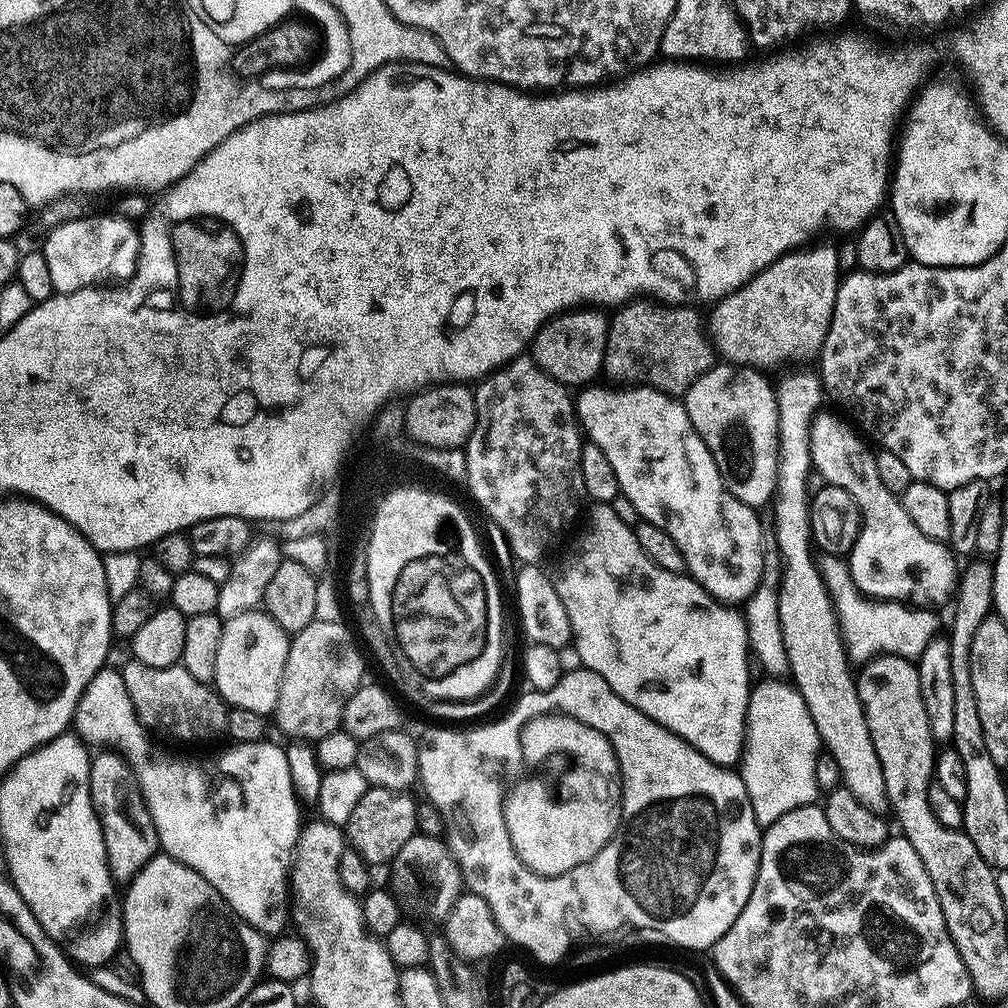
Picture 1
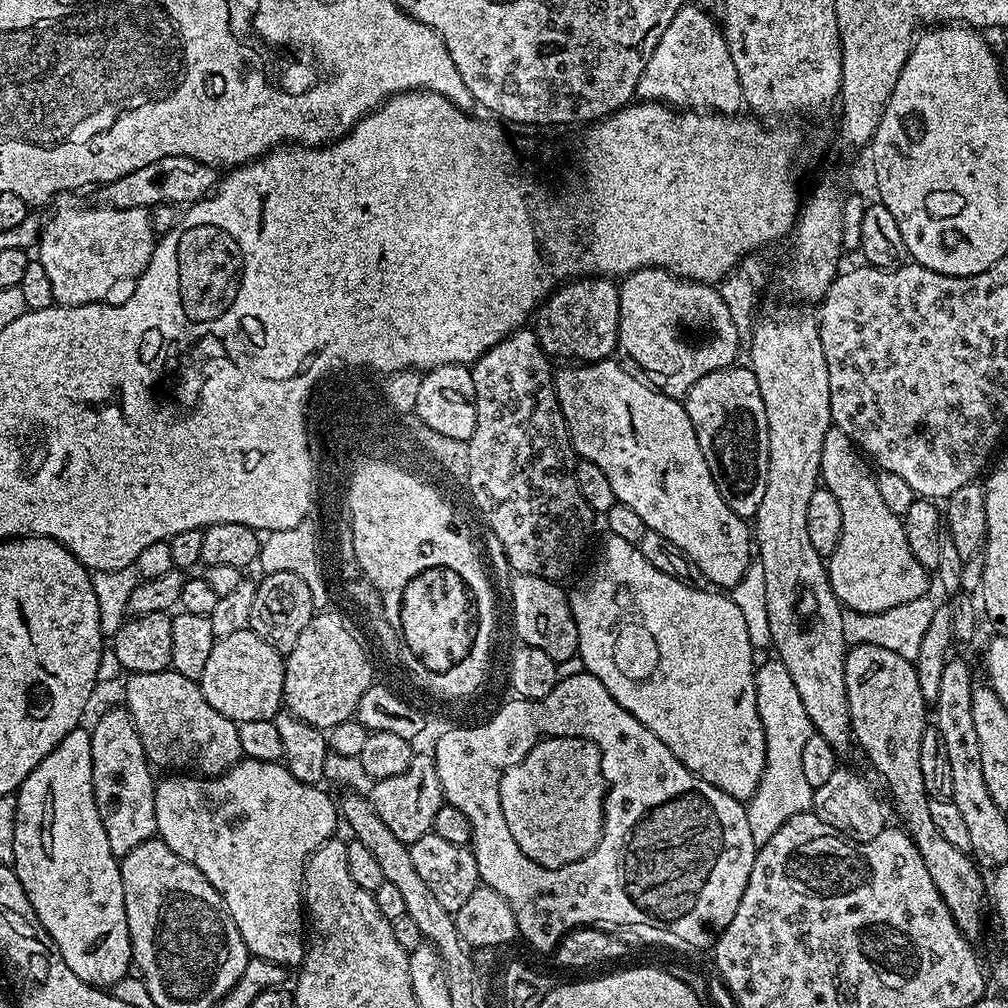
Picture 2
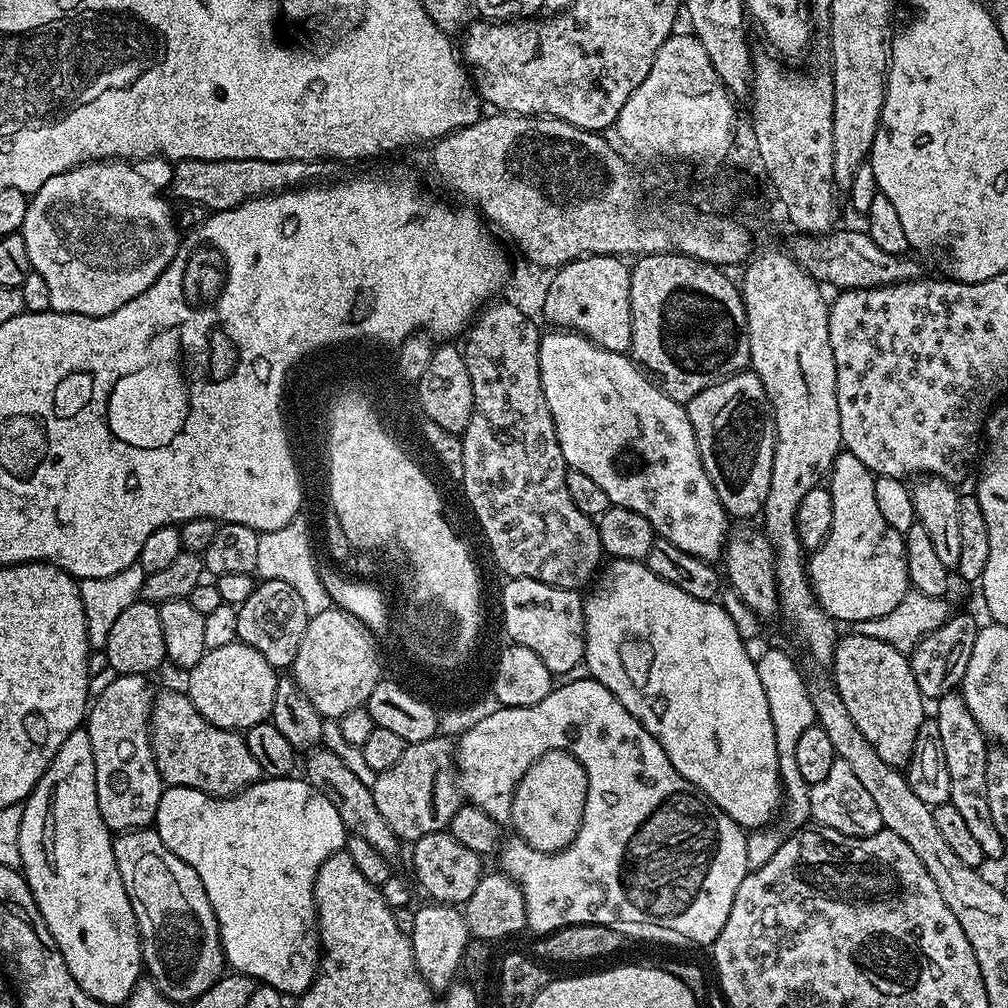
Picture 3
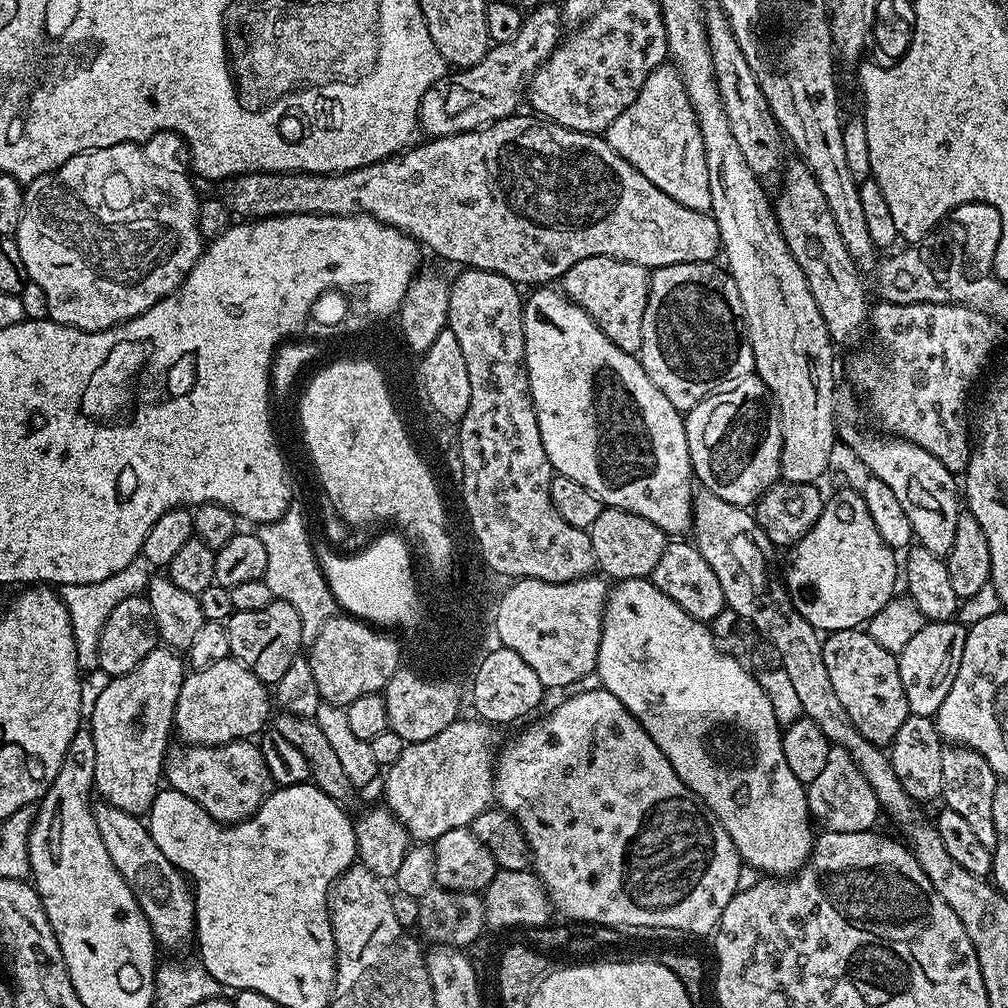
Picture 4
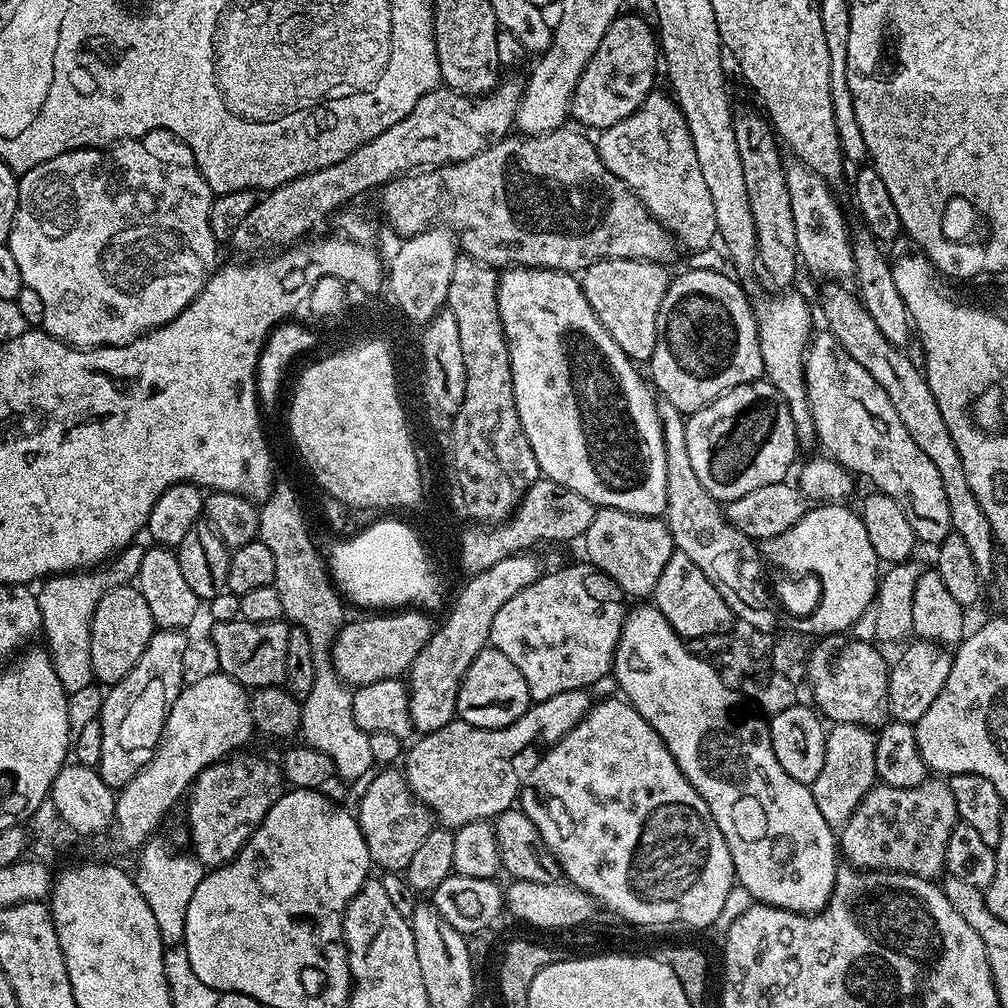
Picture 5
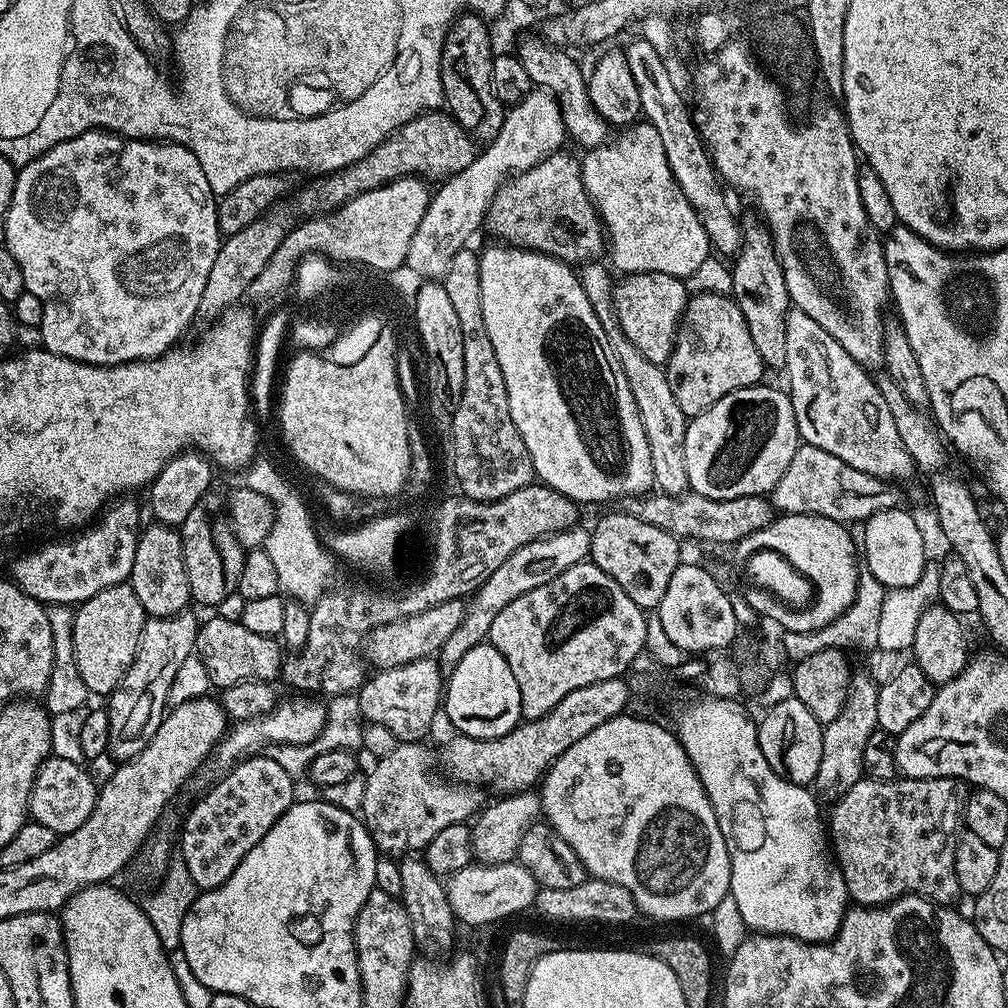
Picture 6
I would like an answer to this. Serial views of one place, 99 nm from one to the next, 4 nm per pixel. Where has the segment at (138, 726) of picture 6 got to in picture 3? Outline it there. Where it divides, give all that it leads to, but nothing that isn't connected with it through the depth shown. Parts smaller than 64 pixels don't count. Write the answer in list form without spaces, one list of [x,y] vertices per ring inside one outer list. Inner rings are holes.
[[[117,675],[114,682],[110,682],[110,686],[106,686],[106,690],[102,690],[102,694],[98,694],[91,701],[90,707],[86,712],[86,727],[90,734],[90,746],[94,746],[94,766],[96,767],[96,793],[98,794],[98,810],[102,814],[102,822],[108,827],[109,832],[119,834],[121,832],[133,832],[136,828],[149,827],[155,821],[158,814],[158,802],[162,798],[166,787],[163,780],[158,774],[158,766],[154,762],[154,754],[152,753],[152,737],[150,735],[150,725],[152,723],[152,706],[154,703],[154,691],[148,685],[150,682],[148,676],[122,676]]]

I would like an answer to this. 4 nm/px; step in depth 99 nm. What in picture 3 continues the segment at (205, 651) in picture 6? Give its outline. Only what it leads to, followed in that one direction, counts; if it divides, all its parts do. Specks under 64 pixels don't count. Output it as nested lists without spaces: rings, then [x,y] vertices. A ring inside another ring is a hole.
[[[261,579],[254,594],[250,594],[250,598],[239,604],[235,611],[237,641],[258,650],[258,654],[262,654],[262,658],[266,658],[266,662],[270,662],[272,668],[291,669],[298,654],[298,646],[302,646],[302,634],[306,634],[306,626],[310,619],[302,604],[301,595],[294,587],[284,581]]]

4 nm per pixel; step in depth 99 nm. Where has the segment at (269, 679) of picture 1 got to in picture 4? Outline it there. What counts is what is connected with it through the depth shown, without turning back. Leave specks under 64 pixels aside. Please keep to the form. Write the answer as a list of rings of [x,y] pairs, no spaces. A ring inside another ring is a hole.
[[[227,658],[185,675],[176,703],[174,732],[188,746],[247,740],[265,731],[268,704],[270,708],[270,692],[266,685],[246,665]]]

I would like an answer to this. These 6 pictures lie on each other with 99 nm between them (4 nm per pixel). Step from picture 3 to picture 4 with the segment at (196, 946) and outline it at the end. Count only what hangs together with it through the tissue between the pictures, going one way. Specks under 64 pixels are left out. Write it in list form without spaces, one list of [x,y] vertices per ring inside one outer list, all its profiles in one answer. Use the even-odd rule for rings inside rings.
[[[103,802],[97,803],[94,811],[106,854],[110,854],[110,862],[114,862],[126,886],[130,886],[142,914],[146,914],[157,945],[168,952],[191,949],[196,930],[196,897],[184,873],[172,865],[162,850],[158,850],[154,838],[150,838],[147,823],[141,817],[131,816],[126,810],[118,810]]]

